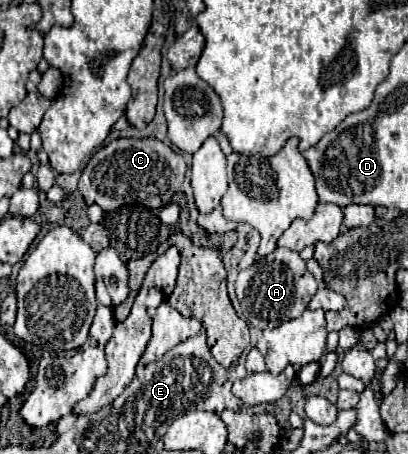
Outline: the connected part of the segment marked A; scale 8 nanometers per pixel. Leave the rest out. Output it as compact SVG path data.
M277 248L247 270L239 272L235 280L235 292L247 324L257 330L265 330L279 326L279 322L299 318L307 308L311 296L317 292L317 280L313 280L313 276L307 272L305 262L297 252Z

